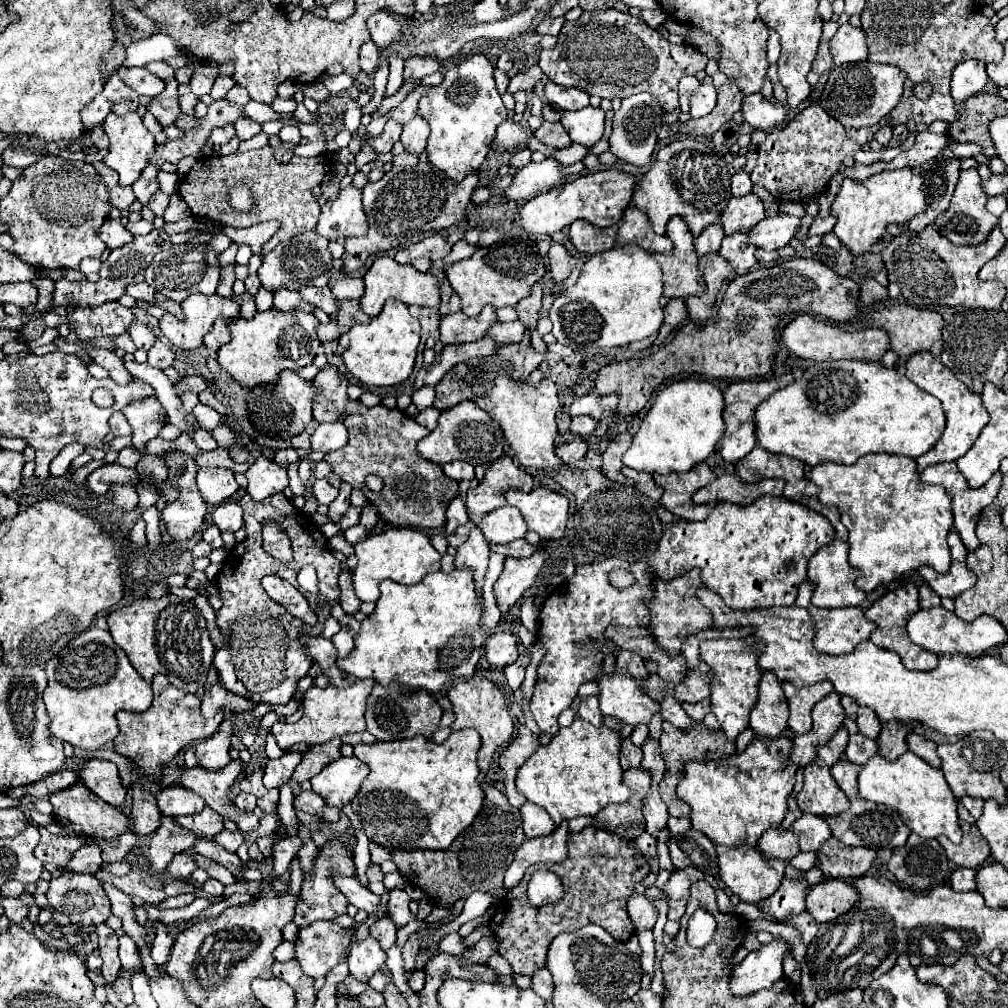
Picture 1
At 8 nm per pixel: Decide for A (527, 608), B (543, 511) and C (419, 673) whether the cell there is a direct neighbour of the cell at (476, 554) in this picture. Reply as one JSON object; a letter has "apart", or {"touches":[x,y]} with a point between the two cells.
{"A":"apart","B":"apart","C":{"touches":[472,578]}}

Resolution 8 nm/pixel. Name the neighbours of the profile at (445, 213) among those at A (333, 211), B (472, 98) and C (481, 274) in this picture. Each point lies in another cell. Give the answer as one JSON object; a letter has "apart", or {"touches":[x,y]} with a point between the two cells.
{"A":{"touches":[366,218]},"B":{"touches":[446,174]},"C":"apart"}

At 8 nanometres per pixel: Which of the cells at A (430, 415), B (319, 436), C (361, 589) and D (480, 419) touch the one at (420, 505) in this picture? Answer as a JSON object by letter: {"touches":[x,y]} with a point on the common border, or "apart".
{"A":{"touches":[421,424]},"B":{"touches":[346,441]},"C":{"touches":[405,526]},"D":{"touches":[422,455]}}

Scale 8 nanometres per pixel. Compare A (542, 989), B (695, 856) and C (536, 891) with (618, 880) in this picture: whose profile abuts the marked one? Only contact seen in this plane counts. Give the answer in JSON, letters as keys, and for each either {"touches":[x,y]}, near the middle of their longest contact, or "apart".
{"A":{"touches":[536,969]},"B":"apart","C":{"touches":[546,903]}}

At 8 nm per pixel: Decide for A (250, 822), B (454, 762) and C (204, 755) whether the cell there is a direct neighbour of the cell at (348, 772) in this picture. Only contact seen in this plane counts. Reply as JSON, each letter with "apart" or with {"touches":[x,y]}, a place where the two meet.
{"A":"apart","B":{"touches":[364,777]},"C":"apart"}

